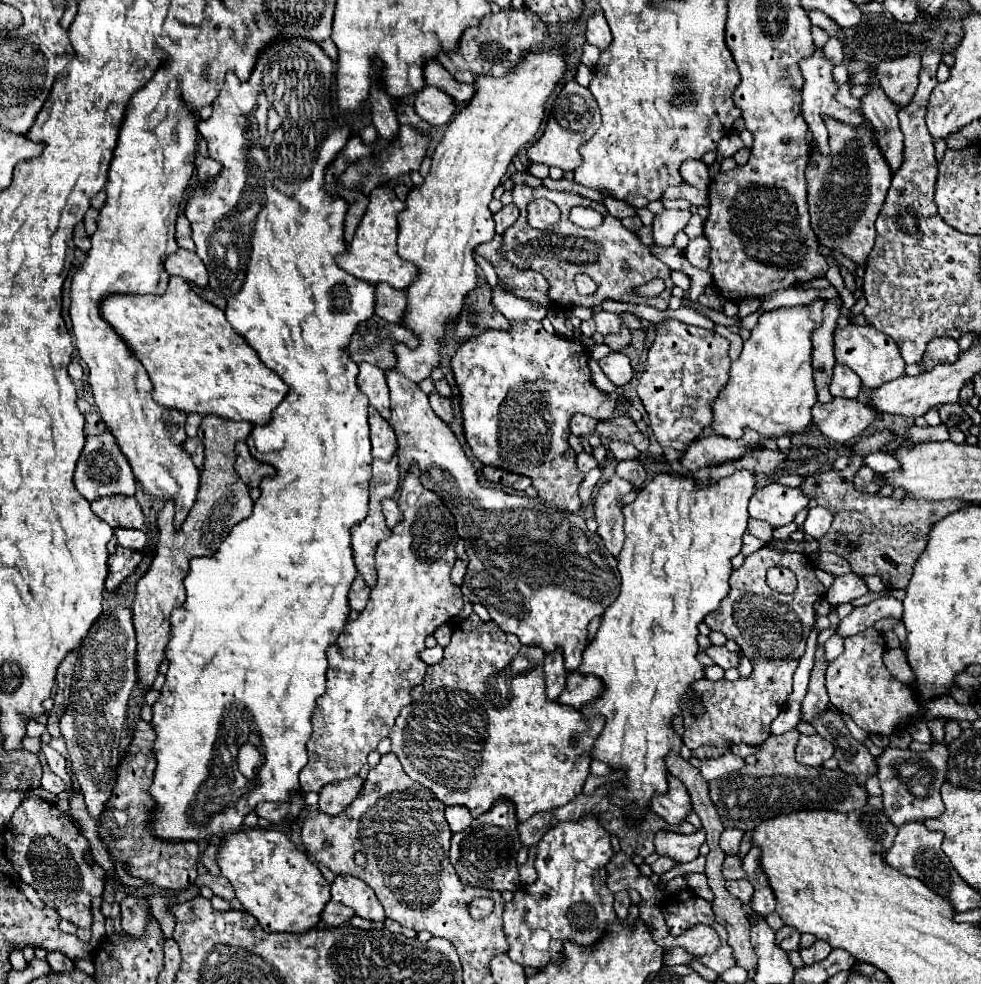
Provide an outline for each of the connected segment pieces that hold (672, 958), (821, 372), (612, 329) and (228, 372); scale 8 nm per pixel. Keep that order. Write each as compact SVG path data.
M672 947L670 951L666 951L666 953L664 953L664 963L668 963L668 965L688 963L688 961L692 961L692 959L694 959L694 957L692 957L688 951L680 949L680 947Z
M826 301L824 309L824 321L822 325L814 331L812 335L812 367L814 367L814 379L816 379L816 391L818 391L818 401L828 403L832 399L830 395L830 381L832 381L832 367L836 363L834 359L834 327L836 319L840 315L840 301Z
M608 311L594 313L594 321L596 321L596 329L598 329L598 333L602 333L602 335L618 333L618 331L620 331L620 325L622 325L620 315L616 315L616 313L608 313Z
M170 277L164 295L106 295L100 301L100 315L142 363L152 381L154 401L166 409L214 413L232 421L246 419L264 425L288 393L286 383L262 365L258 353L230 327L224 311L196 295L182 277Z

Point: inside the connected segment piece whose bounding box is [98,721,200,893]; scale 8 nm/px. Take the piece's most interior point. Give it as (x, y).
(172, 866)

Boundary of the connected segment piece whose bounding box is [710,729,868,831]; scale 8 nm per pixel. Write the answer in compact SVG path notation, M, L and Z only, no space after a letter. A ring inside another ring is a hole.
M796 729L770 735L762 745L756 747L756 765L744 765L736 773L722 775L710 781L710 799L722 817L724 827L752 831L764 819L772 819L776 815L786 815L794 811L812 811L812 809L832 809L840 813L848 813L860 809L868 793L858 787L854 777L842 773L840 769L824 769L824 767L806 767L794 759L794 747L798 743L800 733Z

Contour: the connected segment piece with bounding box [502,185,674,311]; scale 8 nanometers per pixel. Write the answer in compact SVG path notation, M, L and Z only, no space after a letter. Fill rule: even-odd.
M516 185L512 189L512 201L518 205L520 209L520 217L518 221L508 227L504 231L504 241L502 241L502 251L504 257L508 257L508 261L512 261L516 267L520 269L534 269L540 271L548 283L550 283L550 299L556 307L570 307L570 305L582 305L582 307L594 307L600 305L604 299L614 299L614 301L624 301L624 303L640 303L640 305L650 305L656 307L660 311L668 309L670 297L672 297L672 279L670 279L670 267L666 263L662 263L656 255L652 255L650 247L646 247L636 233L624 229L624 225L620 223L620 219L616 219L614 215L608 213L608 209L592 199L586 199L582 195L574 195L574 193L552 193L544 187L526 187L526 185ZM538 197L546 197L550 199L554 205L558 205L562 217L560 223L554 225L554 229L550 231L538 231L538 229L530 229L530 223L526 221L526 205ZM574 205L582 205L582 207L592 207L596 211L602 213L604 221L600 227L596 229L582 229L578 225L574 225L568 215L570 209ZM578 273L586 273L590 279L594 279L594 283L598 285L594 295L580 295L574 287L574 277ZM652 279L662 279L666 283L666 289L654 297L654 299L646 299L642 295L636 293L636 289L640 285L646 285Z

